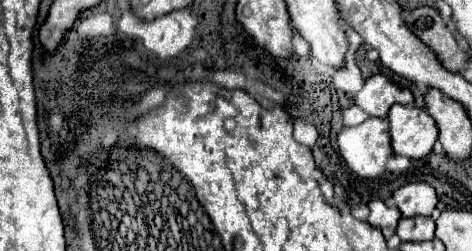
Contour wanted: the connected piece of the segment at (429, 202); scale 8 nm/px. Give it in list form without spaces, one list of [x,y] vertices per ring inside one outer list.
[[[410,182],[394,192],[394,204],[402,216],[430,216],[438,204],[436,190],[426,182]]]

